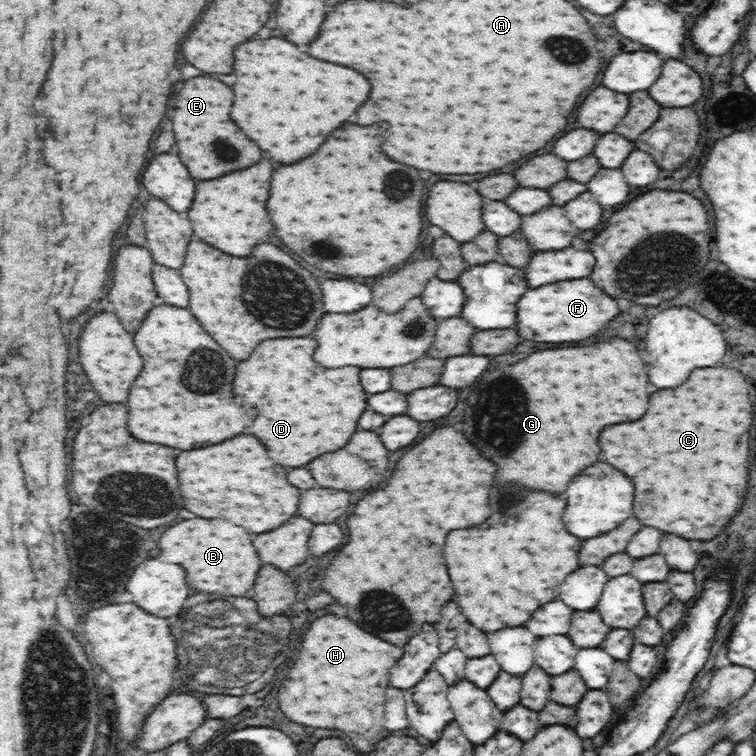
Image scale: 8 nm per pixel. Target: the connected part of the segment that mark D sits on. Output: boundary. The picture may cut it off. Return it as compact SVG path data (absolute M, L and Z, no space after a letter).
M272 338L236 366L234 392L248 398L258 410L248 434L260 438L280 466L298 468L320 454L340 450L356 432L358 418L366 408L368 396L360 386L360 370L356 366L328 370L312 360L314 348L312 338Z

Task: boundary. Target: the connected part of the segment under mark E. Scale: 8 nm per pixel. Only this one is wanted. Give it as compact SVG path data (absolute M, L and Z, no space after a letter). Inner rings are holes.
M198 76L184 82L182 90L174 96L174 116L172 126L176 134L176 146L178 156L184 162L184 166L190 170L192 178L198 180L212 180L226 172L248 168L256 162L260 162L262 156L266 156L254 142L246 138L246 134L230 120L230 114L224 114L224 108L230 108L234 100L232 88L224 82L218 82L214 78ZM220 146L230 146L236 150L236 156L224 156Z

